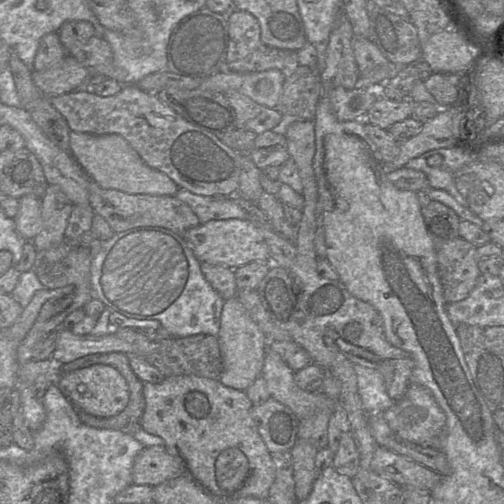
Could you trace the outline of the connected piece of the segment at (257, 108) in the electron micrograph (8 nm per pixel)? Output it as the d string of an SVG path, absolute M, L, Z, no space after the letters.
M229 90L224 96L235 112L237 130L260 135L271 131L282 120L283 114L279 110L262 106L238 91Z

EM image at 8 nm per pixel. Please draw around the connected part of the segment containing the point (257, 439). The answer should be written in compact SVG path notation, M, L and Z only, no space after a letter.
M185 375L165 377L158 384L145 383L143 395L141 428L165 441L168 453L182 464L184 475L195 481L209 498L217 502L246 497L268 498L275 480L275 465L251 417L253 404L246 392L226 387L217 380Z

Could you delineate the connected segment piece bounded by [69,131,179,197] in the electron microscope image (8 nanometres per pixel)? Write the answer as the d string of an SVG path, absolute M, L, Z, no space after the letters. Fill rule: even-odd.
M70 132L70 154L88 177L103 189L112 189L125 194L165 195L173 197L179 187L166 174L150 168L128 144L117 134L94 135Z

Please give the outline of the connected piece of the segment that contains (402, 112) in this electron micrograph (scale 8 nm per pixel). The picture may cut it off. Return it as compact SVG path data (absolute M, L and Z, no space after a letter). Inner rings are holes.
M378 97L366 113L364 122L387 130L394 123L412 116L413 102L409 100L393 101L388 98Z

